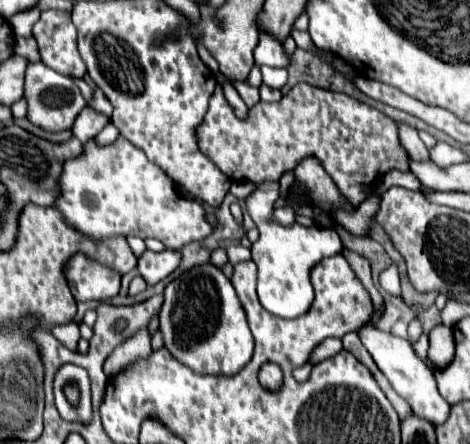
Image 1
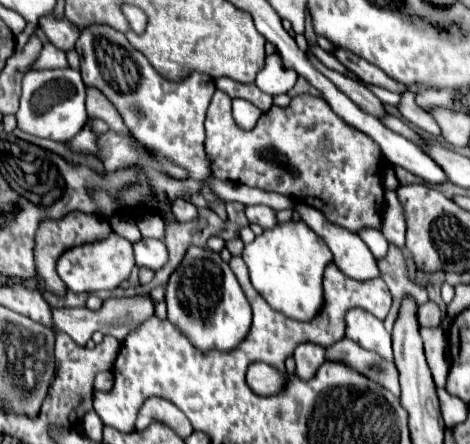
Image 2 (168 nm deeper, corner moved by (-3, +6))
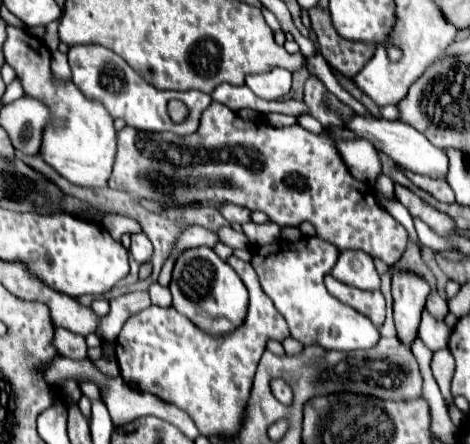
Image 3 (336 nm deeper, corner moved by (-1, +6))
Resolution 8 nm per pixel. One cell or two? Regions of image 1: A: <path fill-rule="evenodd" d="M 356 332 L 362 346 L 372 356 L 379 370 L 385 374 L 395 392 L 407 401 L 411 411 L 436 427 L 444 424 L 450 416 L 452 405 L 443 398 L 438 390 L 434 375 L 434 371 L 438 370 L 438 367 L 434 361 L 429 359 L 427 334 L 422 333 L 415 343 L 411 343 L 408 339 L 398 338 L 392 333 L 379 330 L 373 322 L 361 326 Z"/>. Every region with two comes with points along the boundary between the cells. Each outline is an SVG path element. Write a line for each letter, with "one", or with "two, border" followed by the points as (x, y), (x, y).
A: two, border (412, 343), (413, 352), (433, 371)

